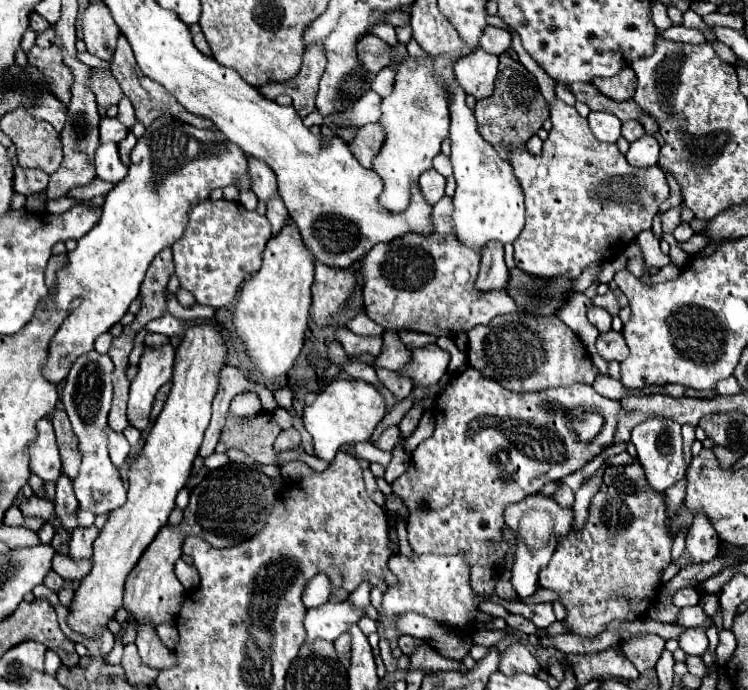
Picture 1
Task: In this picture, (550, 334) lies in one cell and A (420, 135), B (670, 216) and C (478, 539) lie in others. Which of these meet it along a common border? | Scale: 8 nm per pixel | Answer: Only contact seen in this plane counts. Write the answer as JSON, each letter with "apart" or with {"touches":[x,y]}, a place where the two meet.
{"A":"apart","B":"apart","C":{"touches":[525,391]}}

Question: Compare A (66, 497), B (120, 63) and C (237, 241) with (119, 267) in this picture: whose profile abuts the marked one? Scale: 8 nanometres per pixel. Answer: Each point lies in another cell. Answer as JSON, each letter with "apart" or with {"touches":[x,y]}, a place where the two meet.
{"A":"apart","B":{"touches":[181,120]},"C":{"touches":[187,220]}}

